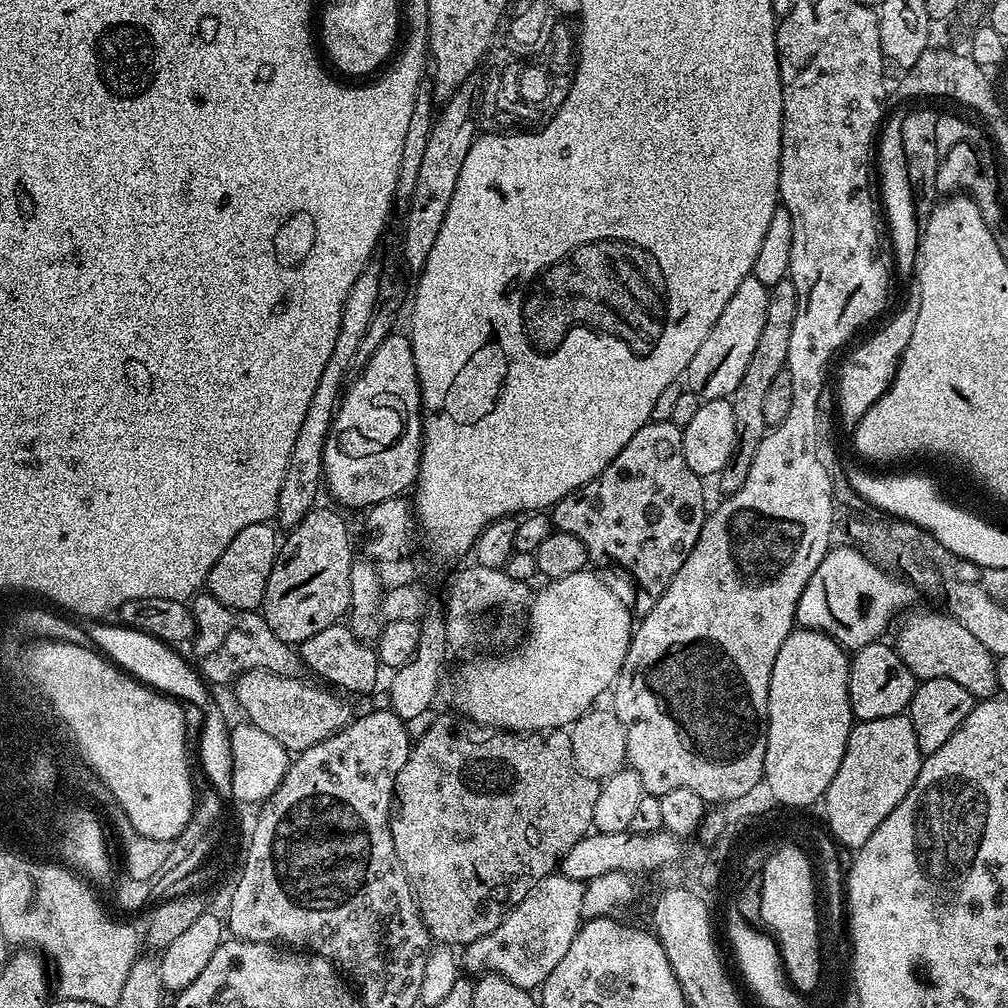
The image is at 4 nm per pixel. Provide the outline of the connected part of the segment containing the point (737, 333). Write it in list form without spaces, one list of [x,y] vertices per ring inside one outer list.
[[[745,278],[742,286],[734,290],[734,298],[726,302],[726,310],[718,314],[718,322],[714,322],[710,334],[706,334],[702,346],[698,346],[698,354],[690,358],[686,388],[701,401],[726,400],[738,390],[738,382],[742,382],[742,374],[746,374],[746,366],[750,366],[750,358],[754,358],[762,325],[766,322],[768,290],[762,282],[758,282],[758,278]]]

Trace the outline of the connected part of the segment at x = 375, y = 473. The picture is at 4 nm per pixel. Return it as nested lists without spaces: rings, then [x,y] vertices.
[[[388,335],[368,364],[355,373],[356,381],[354,376],[347,385],[341,395],[340,406],[336,409],[336,417],[332,419],[332,428],[324,443],[322,480],[326,492],[328,488],[337,505],[367,510],[378,502],[386,502],[395,496],[403,497],[404,491],[407,488],[409,491],[415,485],[416,475],[420,472],[420,450],[424,442],[420,383],[414,366],[411,339],[407,335],[398,335]]]

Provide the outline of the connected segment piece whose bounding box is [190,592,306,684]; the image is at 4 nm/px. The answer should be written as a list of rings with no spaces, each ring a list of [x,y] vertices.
[[[207,592],[197,593],[190,607],[195,618],[196,635],[192,647],[199,659],[196,662],[200,674],[209,682],[233,681],[237,676],[252,669],[268,669],[283,677],[299,679],[305,673],[304,661],[299,653],[270,629],[264,617],[257,611],[236,611],[222,606]]]

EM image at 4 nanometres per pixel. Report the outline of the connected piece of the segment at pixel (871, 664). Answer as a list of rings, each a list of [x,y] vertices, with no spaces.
[[[877,642],[855,649],[848,666],[848,697],[857,721],[899,716],[907,709],[916,692],[916,676],[897,654],[891,643]]]

